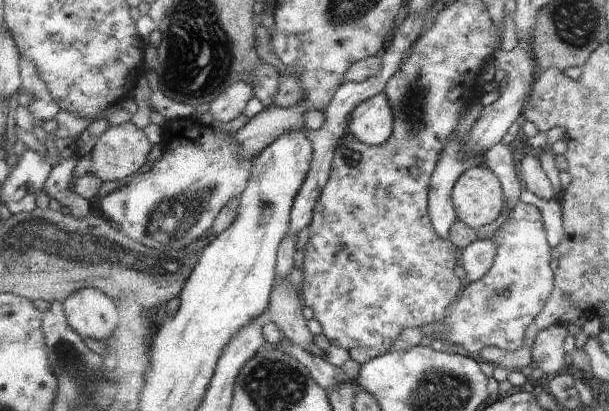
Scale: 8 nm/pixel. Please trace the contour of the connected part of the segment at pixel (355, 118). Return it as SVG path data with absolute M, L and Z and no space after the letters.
M379 93L355 108L348 129L358 141L385 144L394 131L394 110L387 94Z

